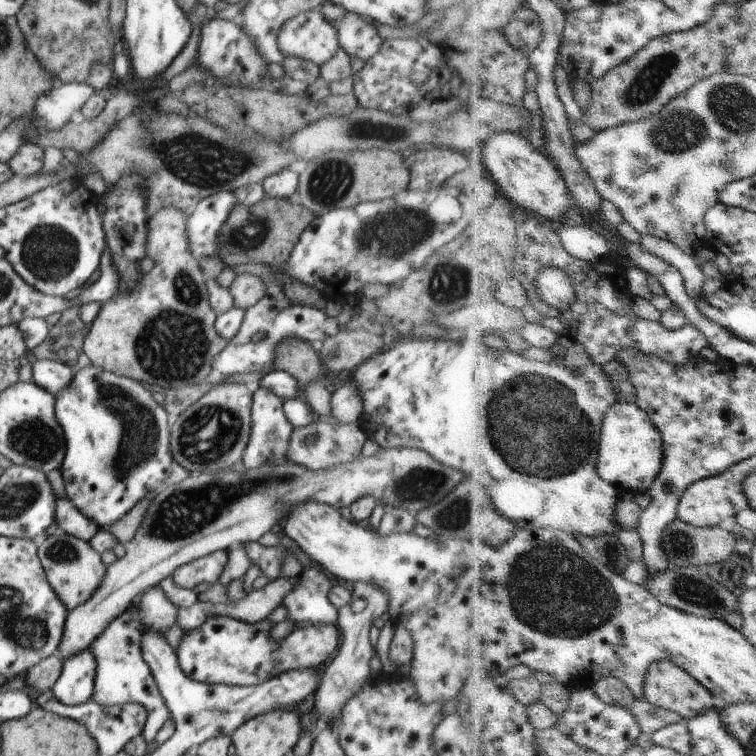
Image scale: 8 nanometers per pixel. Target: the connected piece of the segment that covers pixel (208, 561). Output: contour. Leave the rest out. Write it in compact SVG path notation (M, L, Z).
M216 550L208 556L188 562L184 566L178 566L171 577L180 588L193 591L203 583L213 585L222 576L228 557L228 550Z

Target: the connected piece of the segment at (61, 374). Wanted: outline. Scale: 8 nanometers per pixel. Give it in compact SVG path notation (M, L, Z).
M38 359L33 364L34 383L52 396L58 396L66 386L70 386L74 374L76 372L71 366L50 359Z

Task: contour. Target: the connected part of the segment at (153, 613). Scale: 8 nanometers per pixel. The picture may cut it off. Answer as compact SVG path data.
M159 586L148 589L138 598L138 604L118 615L104 632L91 644L90 650L96 658L96 676L91 700L100 706L139 704L146 708L146 722L141 735L147 744L154 742L156 734L164 723L171 718L170 711L156 686L152 671L142 658L142 634L156 632L166 634L168 628L176 623L178 608L168 600Z

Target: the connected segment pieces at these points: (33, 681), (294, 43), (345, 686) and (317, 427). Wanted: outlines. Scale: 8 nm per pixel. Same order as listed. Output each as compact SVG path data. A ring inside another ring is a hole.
M58 654L50 655L48 658L41 660L27 670L27 690L33 695L42 693L44 690L51 690L60 678L62 669L63 660Z
M319 8L301 12L284 22L278 32L278 48L285 58L298 58L322 66L338 52L338 32Z
M358 580L353 584L350 602L338 609L336 627L342 632L342 644L336 657L326 663L321 684L316 688L315 710L319 715L319 720L317 720L319 727L332 724L337 728L346 702L368 683L372 671L368 662L375 655L375 648L370 642L370 628L374 619L382 616L388 607L388 594L382 588L370 582Z
M330 416L316 417L312 424L300 428L300 430L293 430L290 434L286 460L294 462L298 466L304 466L308 470L320 470L347 464L361 454L366 439L366 433L357 423L338 422Z

